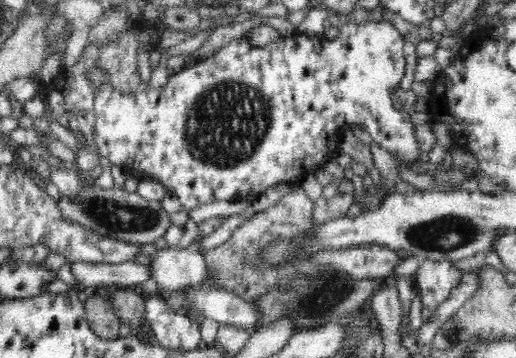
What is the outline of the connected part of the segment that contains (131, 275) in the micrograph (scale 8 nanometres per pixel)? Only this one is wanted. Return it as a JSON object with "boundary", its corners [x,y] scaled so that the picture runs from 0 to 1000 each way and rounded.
{"boundary":[[[258,726],[231,737],[143,732],[136,740],[151,804],[229,796],[236,807],[269,810],[277,788],[293,779],[291,743]]]}

